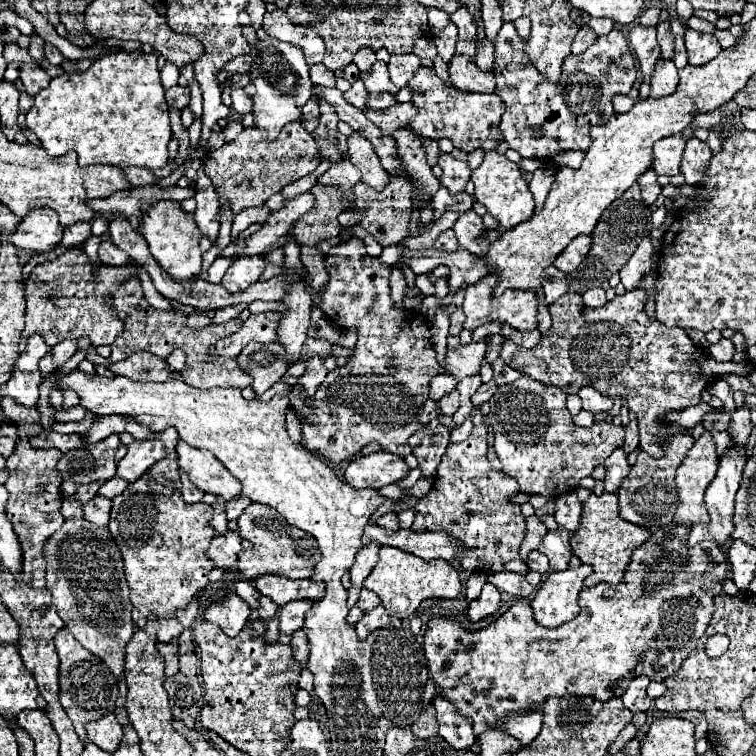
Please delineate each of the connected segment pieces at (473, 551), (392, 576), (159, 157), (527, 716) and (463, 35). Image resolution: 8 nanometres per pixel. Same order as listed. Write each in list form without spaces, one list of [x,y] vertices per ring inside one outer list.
[[[474,409],[470,415],[474,423],[470,437],[462,443],[448,445],[430,493],[414,505],[416,519],[412,523],[412,531],[446,531],[458,537],[468,547],[460,559],[460,565],[466,571],[514,571],[518,575],[526,575],[528,565],[518,553],[522,539],[526,537],[526,521],[520,513],[520,505],[510,503],[510,497],[518,493],[518,485],[512,477],[490,467],[486,459],[488,431],[482,421],[482,413],[480,409]]]
[[[380,547],[380,561],[372,569],[372,573],[366,577],[364,587],[374,591],[380,597],[390,617],[400,617],[400,619],[412,617],[418,611],[420,603],[426,599],[454,599],[462,591],[458,571],[452,563],[444,559],[424,561],[396,547]]]
[[[112,51],[112,53],[106,53],[98,59],[92,61],[90,69],[84,71],[84,73],[62,73],[58,77],[54,77],[50,81],[48,87],[40,89],[38,95],[34,97],[34,105],[30,107],[30,111],[26,113],[26,125],[28,129],[32,129],[36,133],[36,137],[40,139],[42,147],[46,149],[48,155],[52,157],[60,157],[64,155],[66,151],[76,151],[78,153],[78,165],[80,167],[88,167],[88,165],[116,165],[120,169],[124,167],[146,167],[146,169],[162,169],[166,163],[168,163],[168,141],[172,137],[172,131],[170,131],[170,121],[168,121],[168,105],[164,101],[164,87],[162,87],[162,81],[160,81],[160,71],[156,67],[156,55],[154,53],[144,53],[144,51]]]
[[[538,711],[508,717],[508,721],[504,721],[504,731],[524,745],[528,745],[540,733],[540,727],[542,727],[542,713]]]
[[[458,7],[452,15],[450,15],[450,21],[458,27],[458,37],[460,39],[476,39],[476,25],[474,25],[474,19],[472,15],[468,13],[466,7]]]

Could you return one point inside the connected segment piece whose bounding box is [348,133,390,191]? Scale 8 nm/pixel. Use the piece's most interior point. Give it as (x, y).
(361, 153)

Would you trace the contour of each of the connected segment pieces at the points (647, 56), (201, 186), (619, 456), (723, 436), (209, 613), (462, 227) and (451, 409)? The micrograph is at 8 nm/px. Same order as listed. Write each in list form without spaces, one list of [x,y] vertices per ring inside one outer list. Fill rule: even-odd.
[[[636,25],[630,31],[628,39],[632,45],[634,57],[638,59],[640,67],[642,67],[642,75],[644,75],[644,81],[640,85],[640,99],[646,99],[650,95],[650,75],[654,71],[656,61],[660,59],[660,45],[656,41],[656,29]]]
[[[204,161],[198,169],[198,181],[196,181],[196,213],[194,219],[200,227],[200,231],[214,243],[218,237],[218,211],[220,211],[220,195],[216,193],[210,177],[204,172]]]
[[[620,447],[616,449],[608,459],[606,459],[606,477],[604,477],[604,485],[606,491],[616,491],[616,487],[620,485],[620,481],[628,475],[630,471],[630,463],[626,459],[626,451]]]
[[[710,431],[714,443],[716,443],[716,453],[722,457],[726,451],[732,449],[732,435],[728,431]]]
[[[236,593],[224,595],[220,601],[206,601],[204,619],[220,625],[228,637],[236,637],[250,617],[248,603]]]
[[[474,209],[464,211],[464,213],[460,215],[460,219],[456,221],[456,225],[454,225],[458,243],[460,243],[464,249],[468,249],[470,253],[474,253],[474,255],[484,253],[484,243],[476,243],[476,237],[482,233],[482,229],[484,229],[482,217],[476,215]]]
[[[452,391],[452,393],[444,395],[444,397],[438,401],[438,405],[440,405],[440,411],[442,411],[444,415],[454,415],[456,409],[458,409],[458,393]]]

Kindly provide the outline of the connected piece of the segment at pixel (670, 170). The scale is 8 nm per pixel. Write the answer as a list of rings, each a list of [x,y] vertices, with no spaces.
[[[682,135],[664,137],[654,143],[654,171],[658,175],[678,175],[686,139]]]

